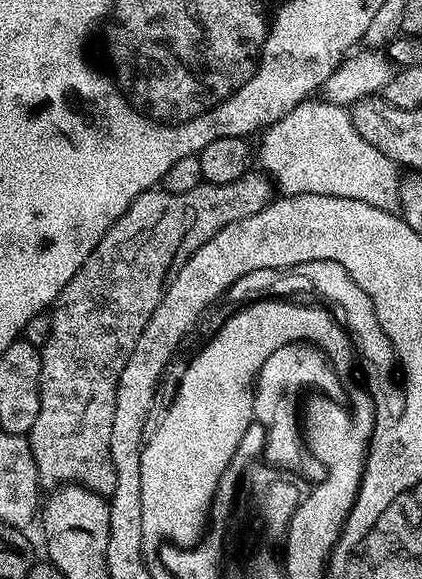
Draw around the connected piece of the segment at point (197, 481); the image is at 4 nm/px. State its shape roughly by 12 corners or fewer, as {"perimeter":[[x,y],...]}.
{"perimeter":[[265,298],[217,327],[145,439],[146,548],[202,538],[254,420],[254,369],[311,337],[340,378],[323,306]]}

